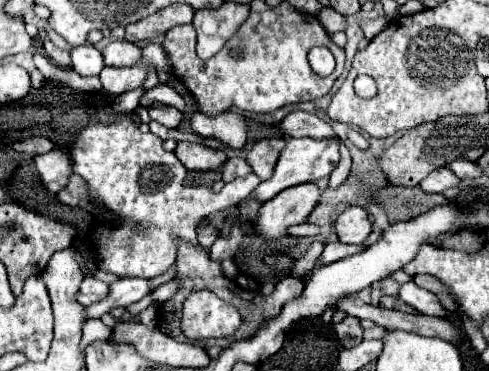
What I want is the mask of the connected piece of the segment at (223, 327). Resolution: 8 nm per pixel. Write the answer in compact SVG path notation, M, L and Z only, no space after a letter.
M193 292L183 304L181 330L191 340L233 336L241 322L239 310L225 304L213 292Z

